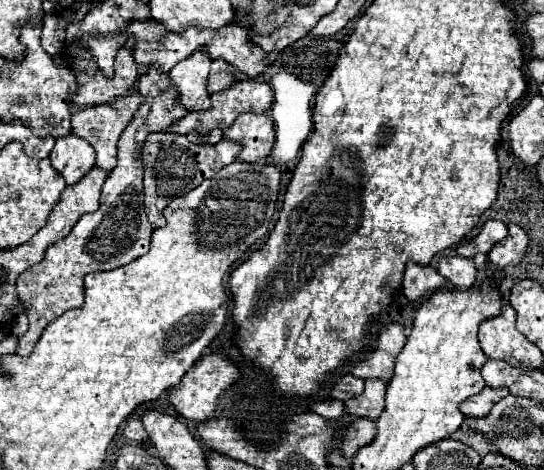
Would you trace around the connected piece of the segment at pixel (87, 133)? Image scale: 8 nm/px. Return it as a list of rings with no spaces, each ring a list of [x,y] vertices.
[[[132,93],[132,95],[126,95],[126,97],[116,97],[112,103],[78,109],[72,115],[72,133],[82,137],[82,139],[86,139],[94,147],[94,151],[96,151],[96,165],[100,169],[104,169],[104,171],[114,169],[118,137],[120,137],[122,129],[126,129],[126,125],[130,123],[130,117],[134,115],[134,109],[138,109],[140,103],[142,103],[142,97],[138,93]]]

